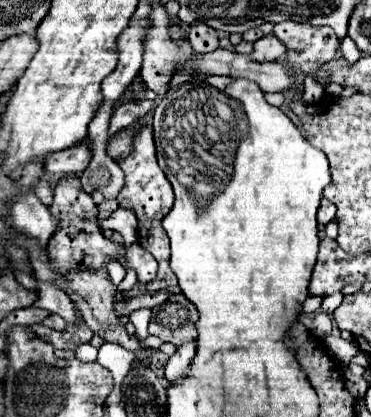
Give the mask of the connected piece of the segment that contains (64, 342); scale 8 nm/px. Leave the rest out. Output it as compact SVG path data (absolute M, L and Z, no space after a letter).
M78 317L76 323L68 323L64 331L56 331L56 329L44 327L42 323L32 325L32 331L36 335L40 335L42 339L46 339L48 343L52 343L54 347L58 347L58 349L70 349L70 351L76 351L76 347L80 347L84 343L90 343L90 339L94 335L86 327L86 323L84 323L82 317Z

